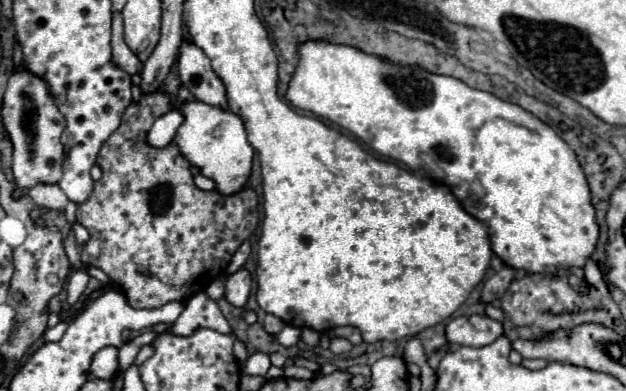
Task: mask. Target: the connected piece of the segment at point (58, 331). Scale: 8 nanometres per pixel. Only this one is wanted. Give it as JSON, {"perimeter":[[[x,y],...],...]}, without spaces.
{"perimeter":[[[60,322],[60,324],[54,326],[54,328],[48,328],[48,330],[44,332],[44,342],[48,344],[48,342],[56,342],[56,340],[60,340],[60,338],[64,336],[66,328],[68,328],[66,322]]]}

